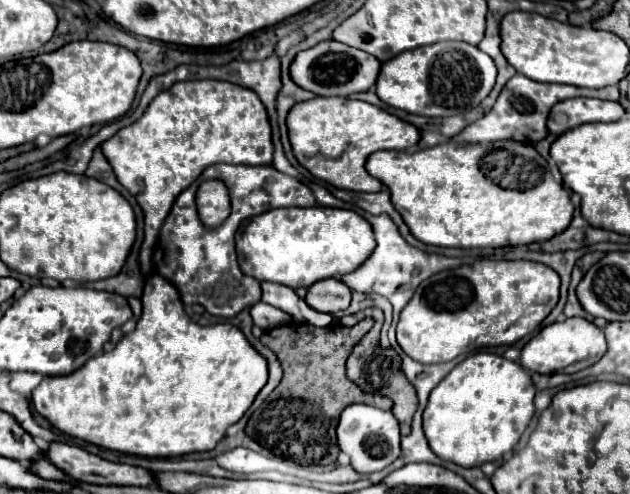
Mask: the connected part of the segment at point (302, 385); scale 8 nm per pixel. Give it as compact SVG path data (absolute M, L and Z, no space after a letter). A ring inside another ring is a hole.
M364 318L352 328L330 324L326 328L310 324L286 324L262 334L260 342L280 360L284 376L266 402L250 416L246 432L264 448L296 464L334 464L338 456L336 424L340 412L354 404L374 404L382 410L392 408L390 398L366 394L346 376L346 360L358 340L372 328L374 320Z

